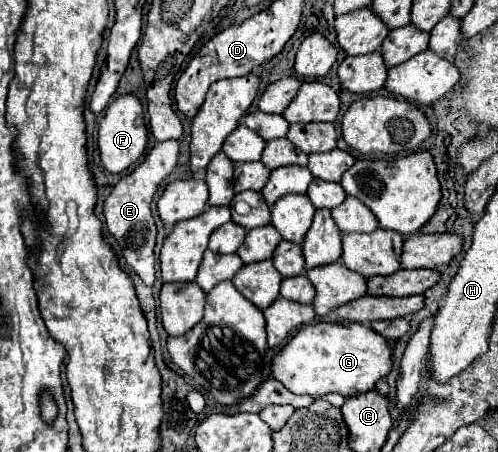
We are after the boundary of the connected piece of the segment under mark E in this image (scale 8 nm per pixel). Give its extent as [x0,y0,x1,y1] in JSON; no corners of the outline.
[103,141,179,287]

